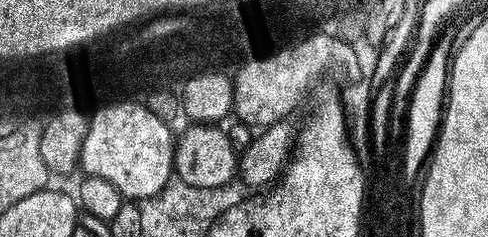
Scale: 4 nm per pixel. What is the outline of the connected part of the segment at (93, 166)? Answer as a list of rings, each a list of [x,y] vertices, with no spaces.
[[[143,101],[138,102],[112,102],[109,106],[100,104],[88,118],[88,131],[82,140],[80,149],[79,169],[85,175],[110,180],[114,188],[124,195],[128,200],[143,200],[162,192],[162,188],[167,186],[174,178],[174,167],[172,161],[176,155],[174,145],[173,127],[169,123],[163,122],[153,112],[150,112]]]

